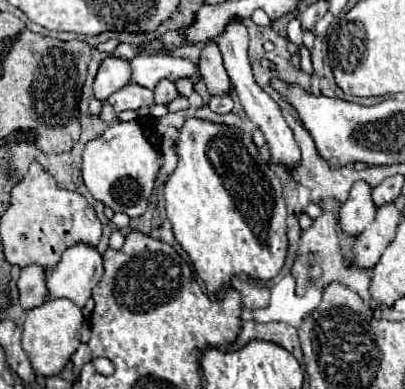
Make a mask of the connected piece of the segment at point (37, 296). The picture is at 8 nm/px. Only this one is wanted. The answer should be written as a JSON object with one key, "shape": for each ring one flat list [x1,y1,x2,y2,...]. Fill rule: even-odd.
{"shape":[[33,264,33,266,27,266,21,270,21,278,19,278,17,286,19,286,19,302,25,310,37,308,49,298,45,274,47,274,47,270,39,264]]}

